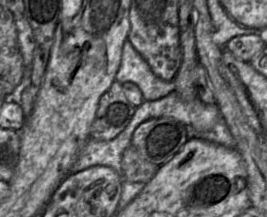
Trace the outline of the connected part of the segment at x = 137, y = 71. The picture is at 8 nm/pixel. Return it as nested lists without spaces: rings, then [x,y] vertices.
[[[128,40],[123,45],[121,63],[115,81],[136,84],[145,101],[158,100],[174,91],[173,81],[165,81],[157,77]]]

